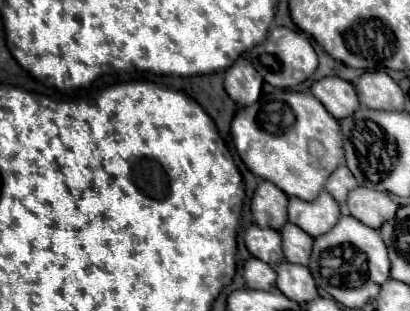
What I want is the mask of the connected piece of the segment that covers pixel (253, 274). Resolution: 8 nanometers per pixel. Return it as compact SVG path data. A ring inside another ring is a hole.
M250 258L244 264L244 280L248 288L272 290L276 286L276 272L262 260Z

